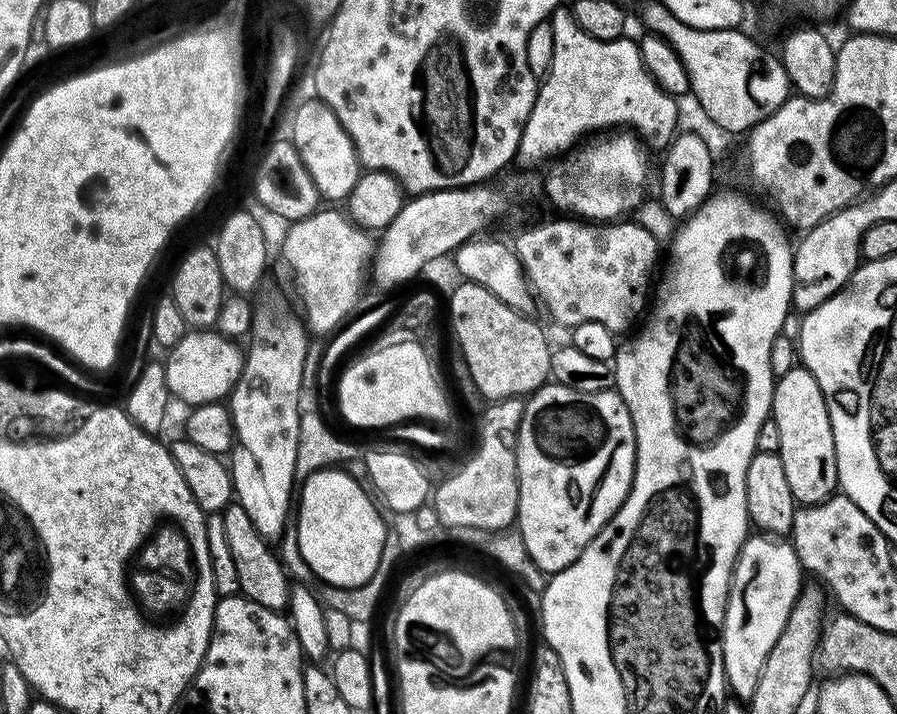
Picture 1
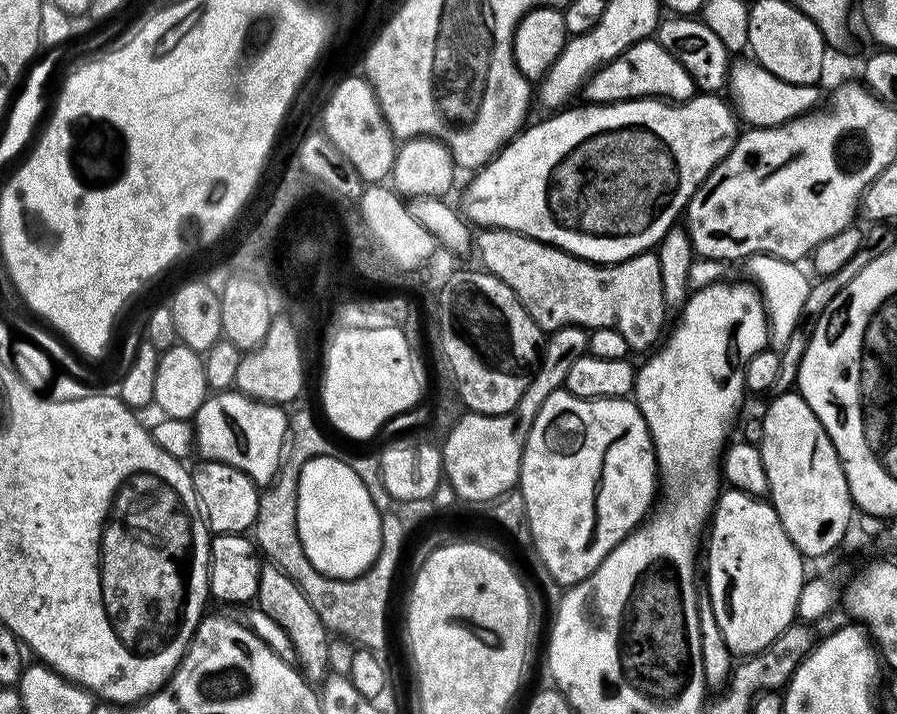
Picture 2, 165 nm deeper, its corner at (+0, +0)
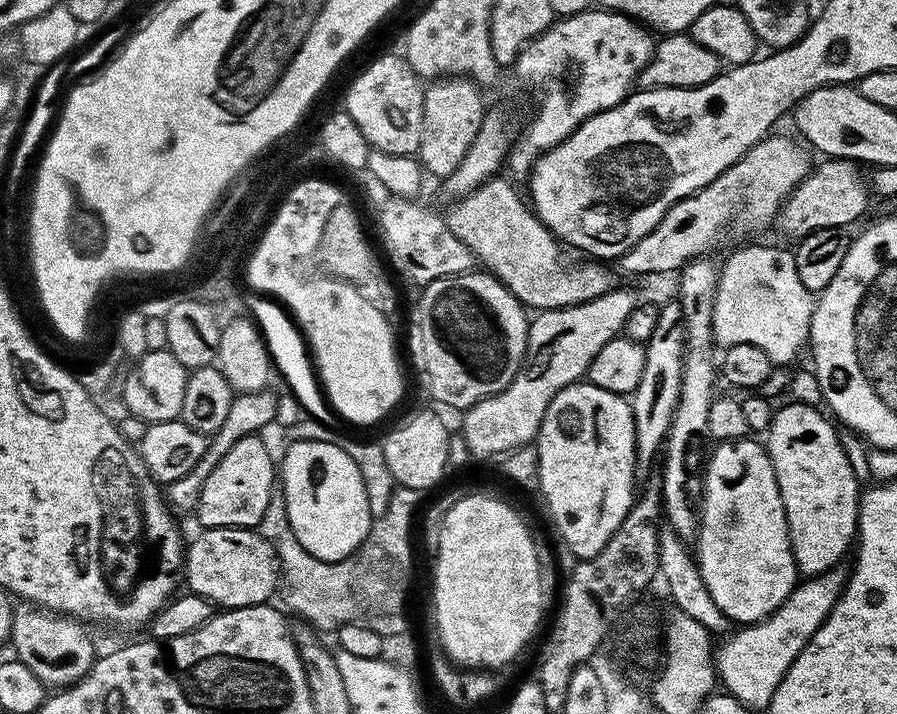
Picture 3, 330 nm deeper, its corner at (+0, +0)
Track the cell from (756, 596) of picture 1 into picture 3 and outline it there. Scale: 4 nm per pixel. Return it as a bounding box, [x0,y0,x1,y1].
[694,438,798,626]

